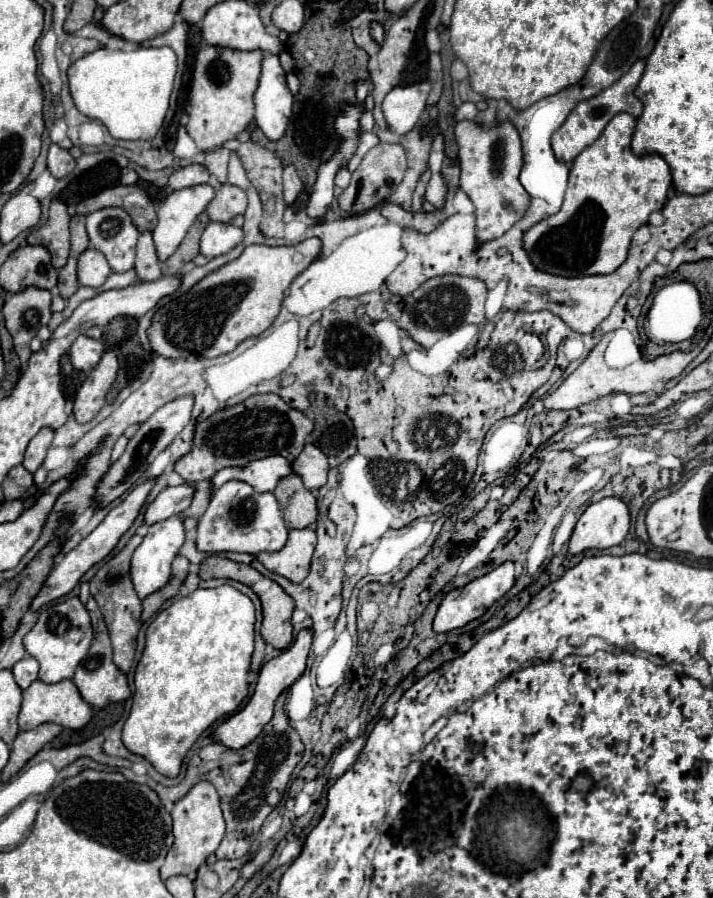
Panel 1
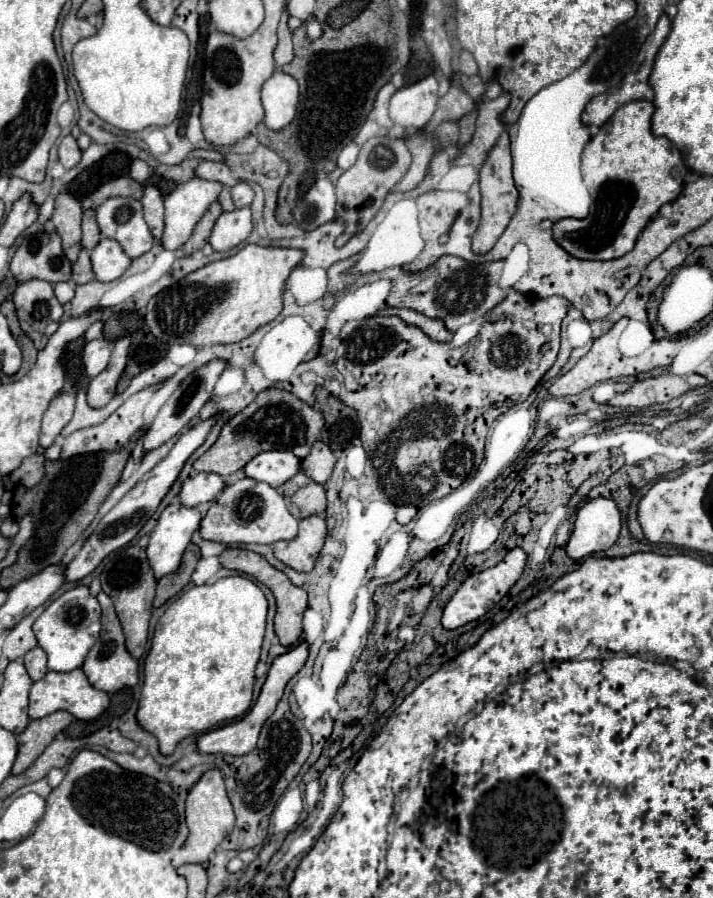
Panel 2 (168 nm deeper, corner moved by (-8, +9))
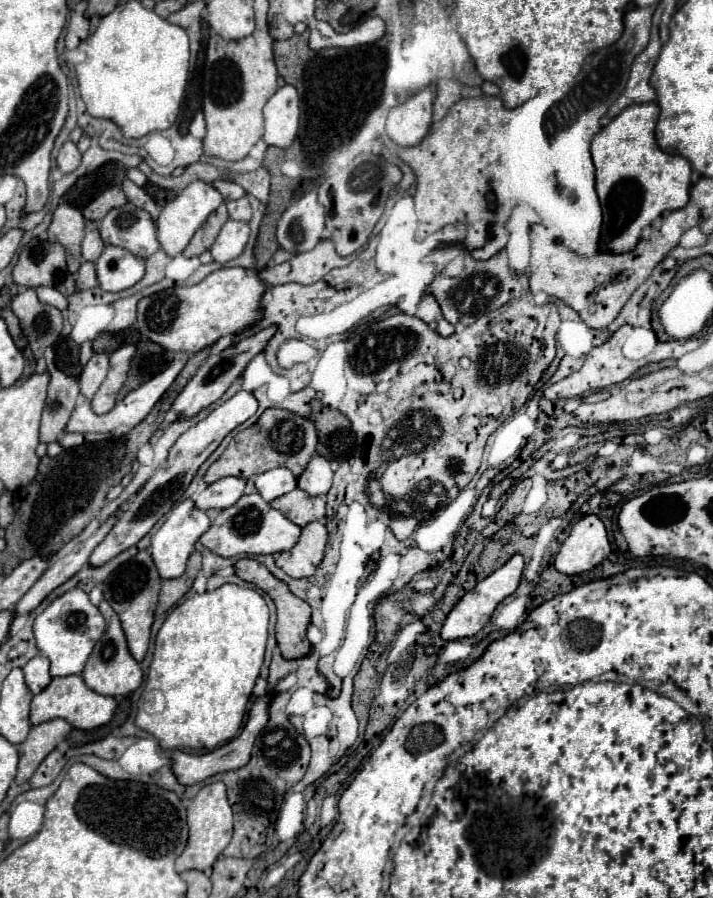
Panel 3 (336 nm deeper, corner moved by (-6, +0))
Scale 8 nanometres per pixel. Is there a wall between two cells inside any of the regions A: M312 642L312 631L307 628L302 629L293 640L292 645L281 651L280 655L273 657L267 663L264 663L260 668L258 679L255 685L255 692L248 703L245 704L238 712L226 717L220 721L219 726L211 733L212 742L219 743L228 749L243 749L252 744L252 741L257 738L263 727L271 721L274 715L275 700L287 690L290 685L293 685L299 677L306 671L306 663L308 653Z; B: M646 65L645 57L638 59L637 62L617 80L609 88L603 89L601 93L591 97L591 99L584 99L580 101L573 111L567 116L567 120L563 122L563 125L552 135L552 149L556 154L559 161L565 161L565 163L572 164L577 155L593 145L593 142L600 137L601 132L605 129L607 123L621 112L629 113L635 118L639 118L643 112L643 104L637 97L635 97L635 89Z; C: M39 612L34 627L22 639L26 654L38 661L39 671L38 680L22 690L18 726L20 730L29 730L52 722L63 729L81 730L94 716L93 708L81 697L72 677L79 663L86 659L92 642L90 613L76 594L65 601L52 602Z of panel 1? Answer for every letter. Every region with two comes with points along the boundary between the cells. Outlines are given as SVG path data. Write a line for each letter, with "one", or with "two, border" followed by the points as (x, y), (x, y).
A: one
B: one
C: two, border (71, 679), (63, 678), (52, 683), (38, 680)

